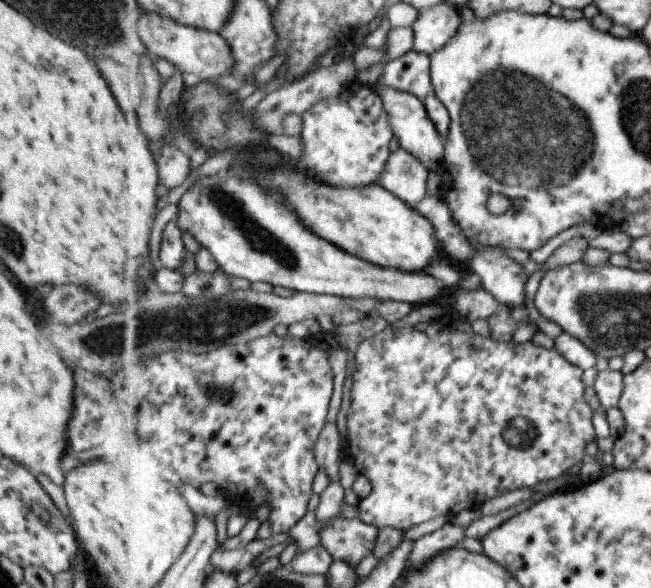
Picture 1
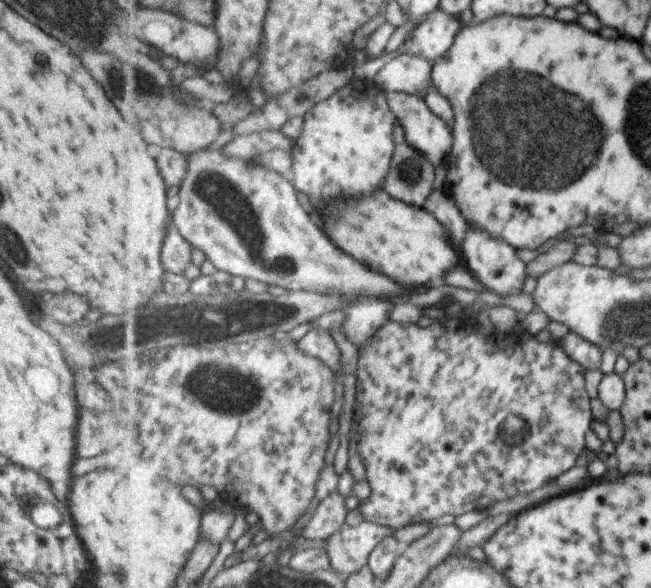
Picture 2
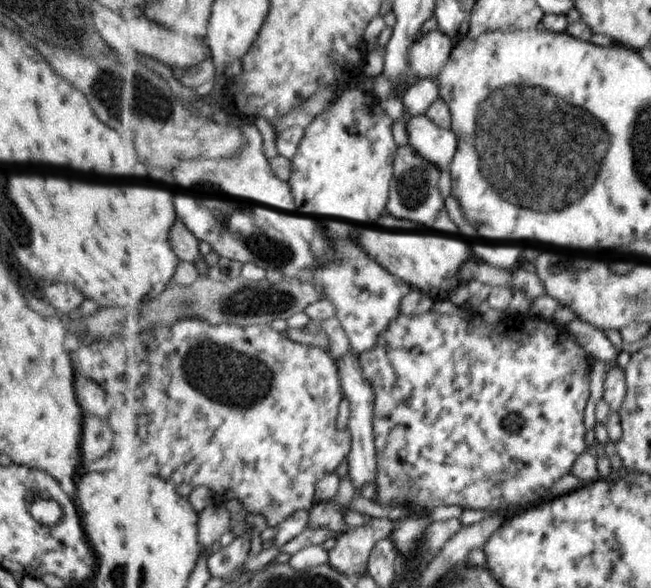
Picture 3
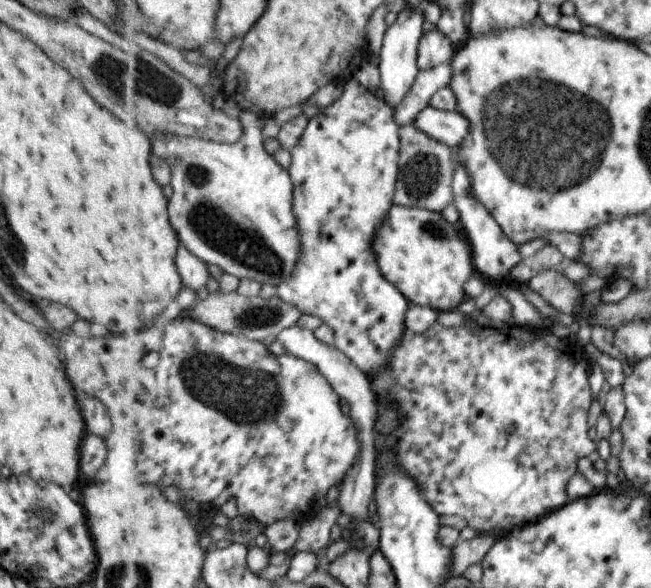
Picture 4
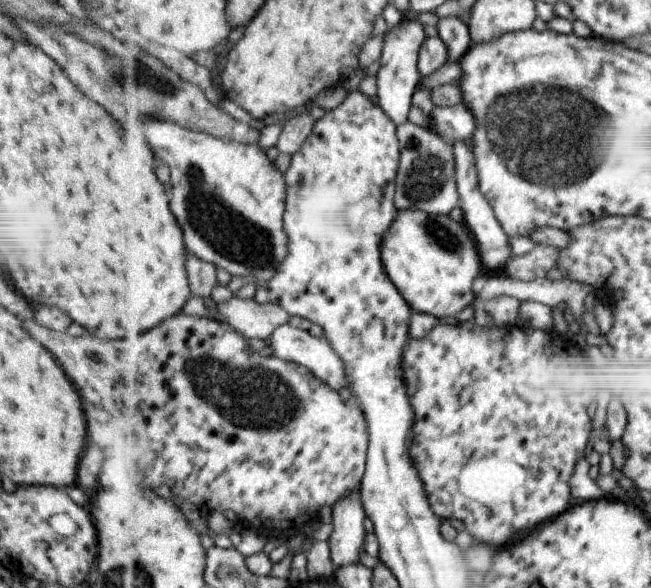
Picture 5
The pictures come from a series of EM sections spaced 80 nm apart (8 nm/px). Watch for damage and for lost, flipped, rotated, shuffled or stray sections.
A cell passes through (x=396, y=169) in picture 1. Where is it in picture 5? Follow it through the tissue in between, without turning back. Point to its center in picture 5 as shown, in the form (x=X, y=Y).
(x=429, y=183)

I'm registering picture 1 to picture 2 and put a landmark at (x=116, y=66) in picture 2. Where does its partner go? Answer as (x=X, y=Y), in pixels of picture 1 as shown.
(x=116, y=66)

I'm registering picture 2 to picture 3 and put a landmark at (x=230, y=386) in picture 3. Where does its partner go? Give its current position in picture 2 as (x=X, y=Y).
(x=228, y=397)

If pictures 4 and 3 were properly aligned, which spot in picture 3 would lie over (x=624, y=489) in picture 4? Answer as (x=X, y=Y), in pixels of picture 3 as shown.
(x=625, y=484)

